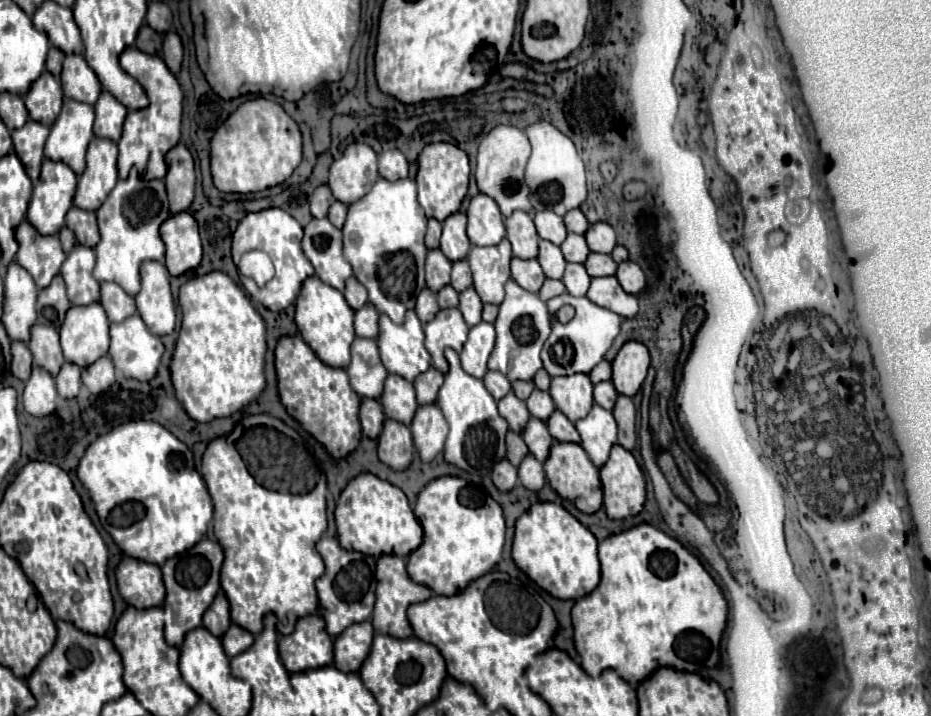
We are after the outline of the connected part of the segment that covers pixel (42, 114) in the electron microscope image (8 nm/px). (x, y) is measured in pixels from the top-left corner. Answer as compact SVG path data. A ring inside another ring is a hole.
M45 70L43 76L39 76L35 84L31 84L25 96L25 106L29 110L29 116L35 122L51 126L61 112L61 104L63 104L61 84L51 76L51 72Z

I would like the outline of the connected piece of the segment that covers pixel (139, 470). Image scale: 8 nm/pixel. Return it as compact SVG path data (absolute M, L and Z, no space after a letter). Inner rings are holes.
M151 420L121 424L91 442L79 460L77 476L115 544L143 562L161 566L167 558L185 552L203 538L213 518L211 496L195 470L191 450Z

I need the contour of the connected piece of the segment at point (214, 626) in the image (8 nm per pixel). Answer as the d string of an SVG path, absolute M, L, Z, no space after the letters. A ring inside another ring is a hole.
M219 592L211 604L211 608L203 614L203 626L217 638L227 632L231 620L229 620L229 602L223 592Z

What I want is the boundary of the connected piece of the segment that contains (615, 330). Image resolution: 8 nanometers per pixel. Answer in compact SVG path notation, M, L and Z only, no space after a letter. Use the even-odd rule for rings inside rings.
M565 292L565 294L561 294L561 296L555 296L555 298L551 298L551 300L547 300L547 308L549 308L549 314L551 314L551 318L553 318L553 320L551 320L551 334L549 334L549 338L547 338L547 342L545 342L545 346L543 346L543 350L541 350L541 360L543 360L543 366L545 366L545 370L547 370L547 372L549 372L549 376L569 376L569 374L577 374L577 372L583 372L583 374L589 374L589 372L591 372L591 368L593 368L593 366L595 366L595 364L599 364L599 362L601 362L601 360L603 360L603 356L605 356L605 352L607 352L607 350L609 350L609 348L611 348L611 344L613 344L613 340L615 340L615 336L617 336L617 334L619 334L619 328L621 328L621 318L619 318L619 316L615 316L615 312L611 312L611 310L607 310L607 308L601 308L601 306L597 306L597 304L593 304L593 302L591 302L591 300L587 300L587 298L585 298L585 296L581 296L581 298L575 298L575 296L571 296L571 294L569 294L569 292ZM565 304L569 304L569 306L573 306L573 308L575 308L575 316L573 316L573 320L569 320L569 322L567 322L567 324L561 324L561 322L559 322L559 320L555 320L555 318L553 318L553 316L555 316L555 312L557 312L557 310L559 310L559 308L561 308L561 306L565 306Z

